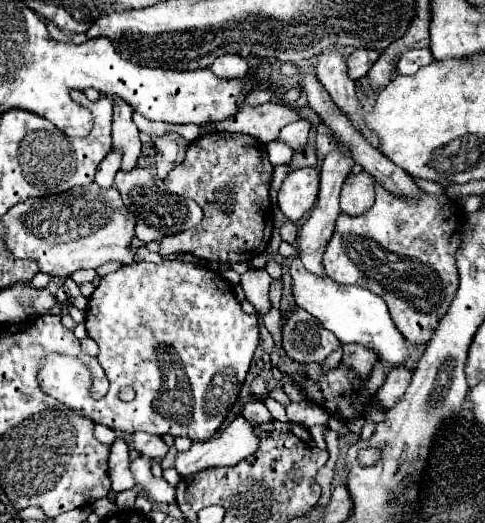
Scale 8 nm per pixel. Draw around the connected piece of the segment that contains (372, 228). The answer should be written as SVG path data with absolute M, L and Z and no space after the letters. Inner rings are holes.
M376 183L376 201L372 209L364 215L350 217L340 213L336 219L334 235L324 253L324 269L330 279L342 285L360 285L376 295L380 295L396 323L398 331L410 343L426 343L438 321L448 311L448 305L458 287L458 271L454 253L460 247L464 231L464 213L456 201L448 201L446 205L432 195L424 195L420 201L404 201L390 195L380 183Z

